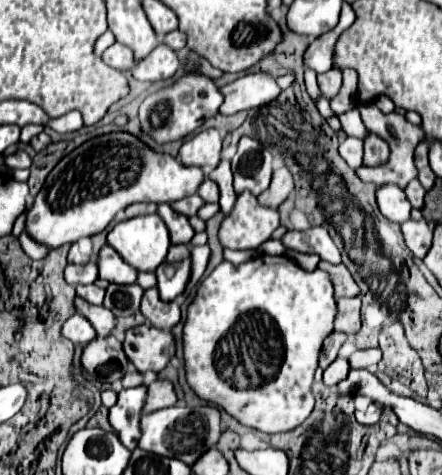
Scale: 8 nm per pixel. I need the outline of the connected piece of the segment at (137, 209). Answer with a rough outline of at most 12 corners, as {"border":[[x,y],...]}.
{"border":[[130,204],[126,216],[154,214],[156,204]]}

